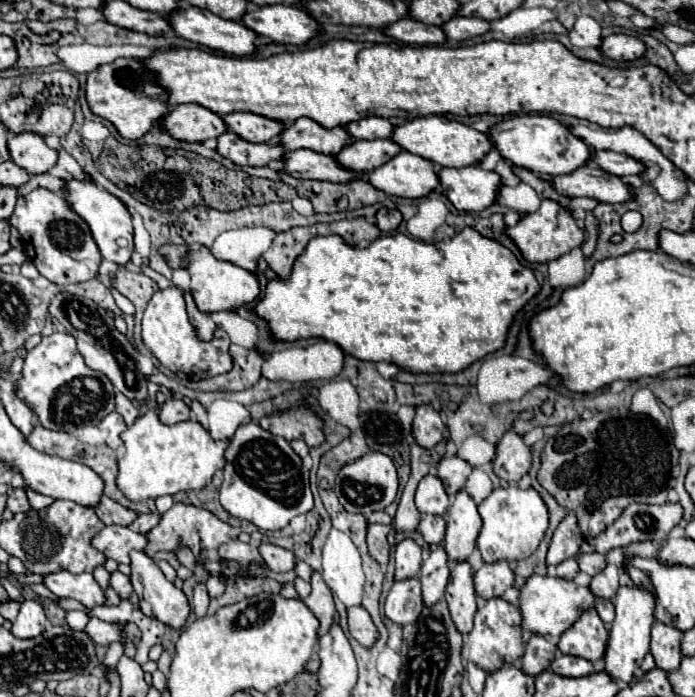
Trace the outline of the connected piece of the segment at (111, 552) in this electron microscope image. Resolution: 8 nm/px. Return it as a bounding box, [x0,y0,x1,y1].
[91,526,147,564]

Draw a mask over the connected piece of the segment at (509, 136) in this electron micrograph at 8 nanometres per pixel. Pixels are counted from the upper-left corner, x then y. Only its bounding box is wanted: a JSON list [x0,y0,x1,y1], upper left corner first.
[485,114,591,176]

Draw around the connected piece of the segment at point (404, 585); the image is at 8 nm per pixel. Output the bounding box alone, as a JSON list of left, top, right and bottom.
[385,578,421,626]

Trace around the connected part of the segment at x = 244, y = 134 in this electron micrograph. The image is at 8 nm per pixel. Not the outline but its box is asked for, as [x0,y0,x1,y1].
[223,112,285,144]

